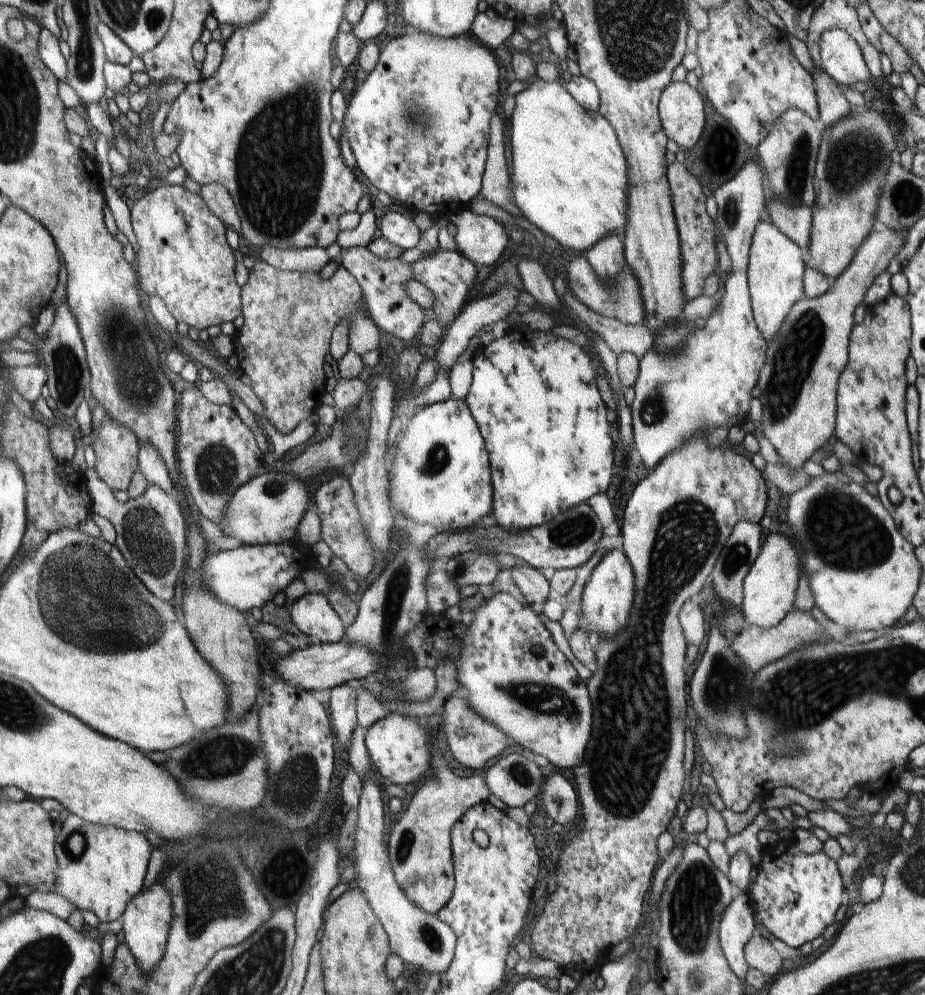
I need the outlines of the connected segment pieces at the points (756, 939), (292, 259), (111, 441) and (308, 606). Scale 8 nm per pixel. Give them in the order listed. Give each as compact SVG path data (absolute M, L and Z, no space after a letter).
M758 932L746 943L745 959L750 967L762 971L768 979L776 978L782 968L783 958L772 947L771 941Z
M261 247L260 259L281 271L306 271L308 273L320 272L330 260L325 249L320 247L292 250Z
M108 418L103 420L98 430L98 437L92 444L96 456L94 469L110 491L127 492L133 474L139 469L139 443L138 438L130 429Z
M306 593L293 603L291 609L292 622L315 642L337 643L346 639L346 626L326 595Z

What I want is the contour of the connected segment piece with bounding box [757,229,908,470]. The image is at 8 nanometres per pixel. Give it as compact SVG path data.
M890 229L872 230L862 241L852 257L848 268L834 281L823 295L804 297L790 309L789 315L779 328L777 335L768 342L765 363L760 370L757 388L763 404L762 434L772 443L782 457L784 466L798 470L833 434L837 415L837 384L849 357L849 336L854 328L854 310L864 302L866 293L874 279L887 272L890 260L897 257L907 238L906 233Z

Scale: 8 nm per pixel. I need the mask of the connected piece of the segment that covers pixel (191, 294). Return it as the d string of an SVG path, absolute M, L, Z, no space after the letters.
M158 184L155 187L151 188L150 190L147 189L143 192L143 197L139 201L135 201L133 203L130 203L130 210L131 210L131 225L133 226L133 232L135 234L136 238L136 246L138 246L138 250L136 251L136 261L135 261L135 270L137 272L137 278L138 278L138 284L140 284L141 294L144 298L150 298L152 295L158 295L163 301L164 304L168 307L168 310L170 311L170 314L178 321L178 322L185 322L188 324L188 326L194 326L194 328L197 328L199 331L203 328L208 328L209 326L220 326L221 324L224 324L224 322L233 322L235 318L238 318L241 314L241 286L237 283L236 277L235 277L235 264L236 259L234 258L234 255L232 253L232 248L228 244L227 241L227 230L228 227L217 217L214 216L214 213L208 208L208 205L202 200L202 197L200 195L194 194L193 192L190 192L186 187L181 187L178 185L168 185L168 184Z

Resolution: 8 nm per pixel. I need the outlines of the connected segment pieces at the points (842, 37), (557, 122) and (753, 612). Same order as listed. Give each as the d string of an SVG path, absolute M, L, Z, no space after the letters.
M835 28L820 36L820 67L834 81L844 86L856 82L870 84L871 72L858 43L845 30Z
M536 81L516 96L510 121L512 194L524 218L536 224L564 248L583 254L607 235L624 234L629 187L627 160L612 125L598 112L588 112L557 81Z
M783 533L769 534L743 582L744 598L741 611L745 619L751 625L763 629L776 626L787 612L794 609L793 602L801 573L801 554L790 538Z

